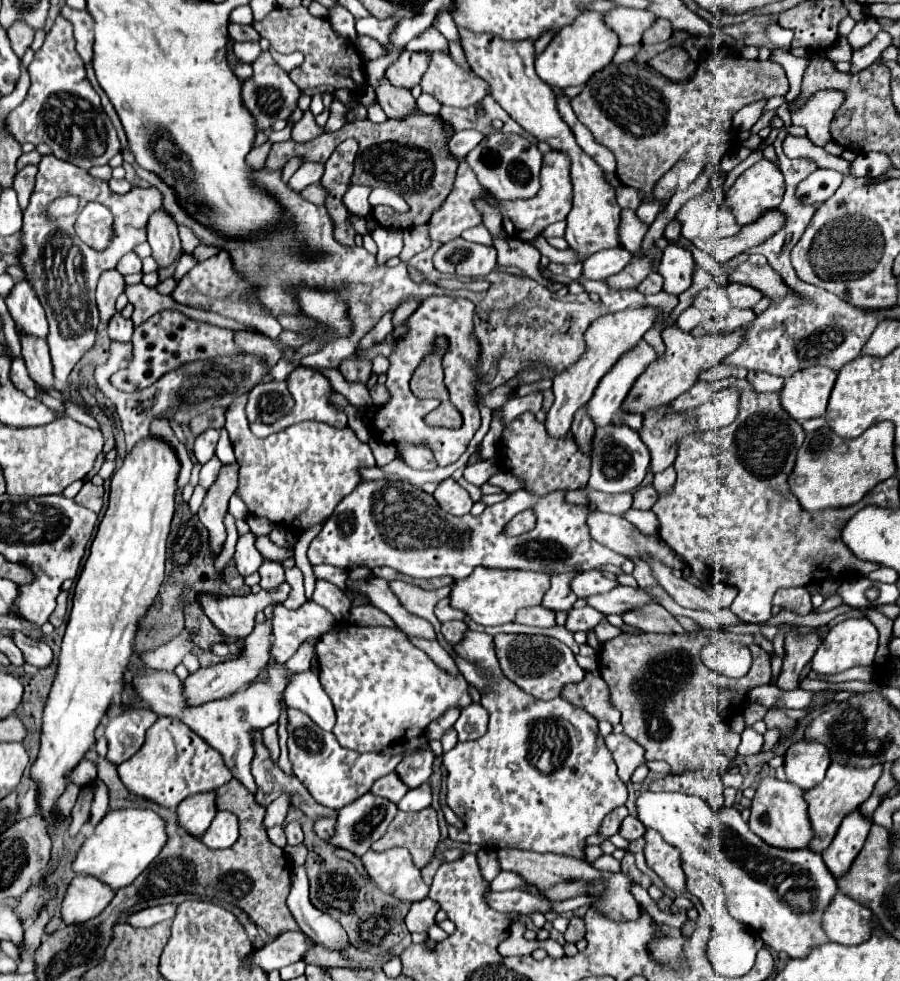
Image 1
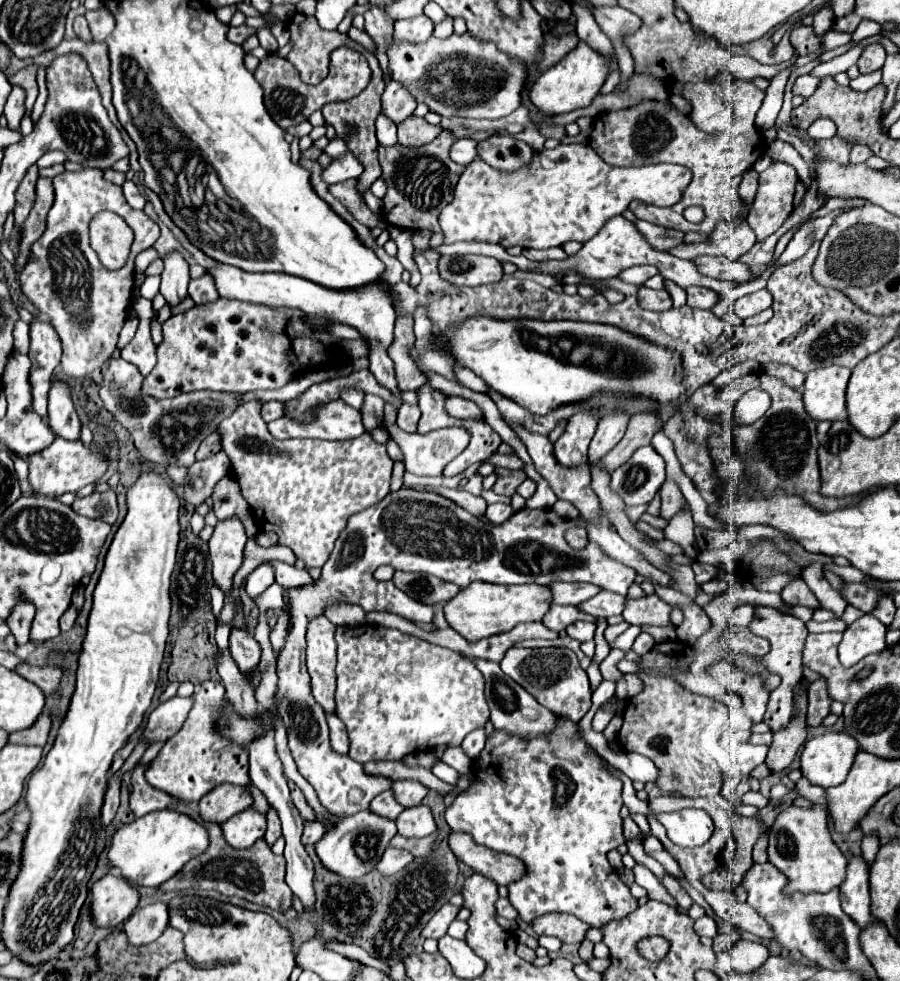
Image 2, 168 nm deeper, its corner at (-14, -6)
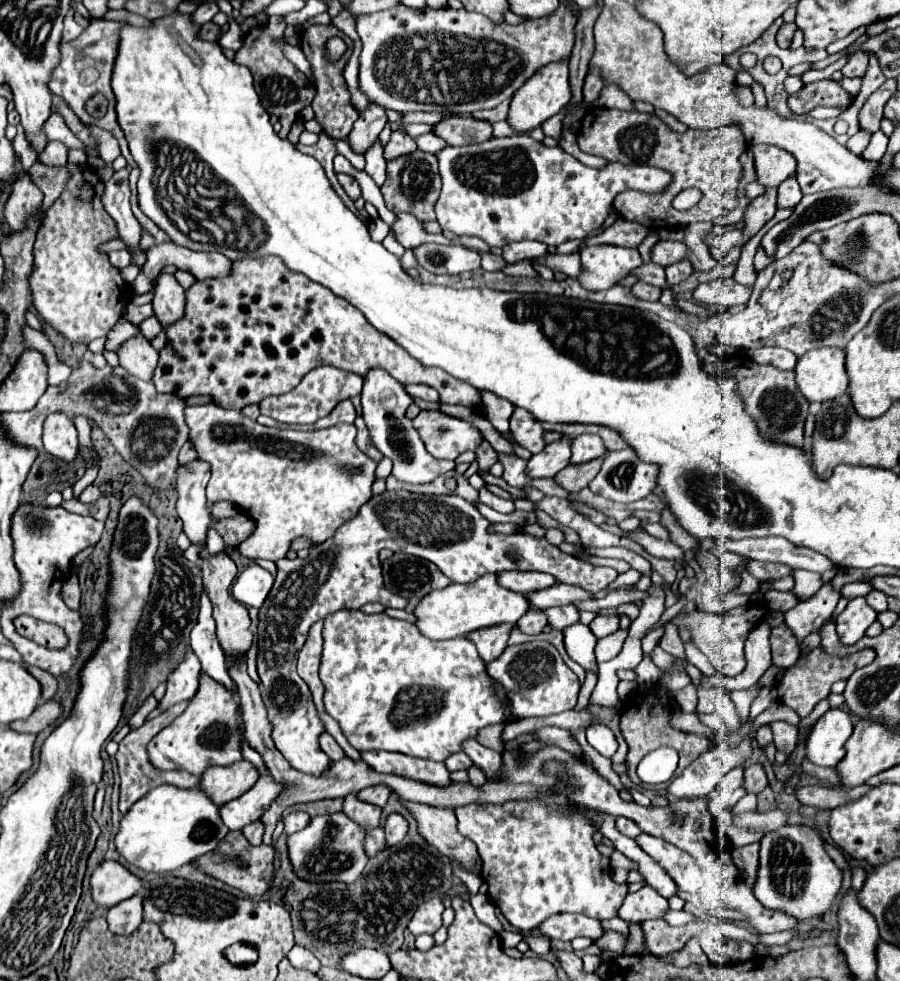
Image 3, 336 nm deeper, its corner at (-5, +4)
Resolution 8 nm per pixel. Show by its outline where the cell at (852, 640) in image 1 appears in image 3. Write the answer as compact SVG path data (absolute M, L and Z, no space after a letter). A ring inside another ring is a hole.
M855 597L849 601L845 611L835 619L837 635L845 645L853 645L865 635L867 627L875 619L877 619L875 609L869 607L869 603L863 597Z

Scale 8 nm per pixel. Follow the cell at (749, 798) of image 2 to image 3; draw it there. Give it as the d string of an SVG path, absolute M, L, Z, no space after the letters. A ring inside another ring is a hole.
M743 797L735 807L733 807L733 811L731 811L731 815L733 817L737 817L737 815L741 815L741 813L747 813L747 811L753 811L757 807L757 797Z

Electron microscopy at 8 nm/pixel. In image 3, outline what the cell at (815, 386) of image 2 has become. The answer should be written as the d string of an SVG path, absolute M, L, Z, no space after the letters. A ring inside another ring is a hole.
M837 347L811 349L807 355L799 357L795 373L799 391L811 403L823 403L831 397L839 397L849 387L845 351Z

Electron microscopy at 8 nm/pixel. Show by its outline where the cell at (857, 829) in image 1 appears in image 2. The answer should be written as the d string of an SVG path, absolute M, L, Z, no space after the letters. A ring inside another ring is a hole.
M852 855L846 867L846 877L840 885L842 909L860 925L874 921L870 915L870 895L868 895L868 861L862 855Z

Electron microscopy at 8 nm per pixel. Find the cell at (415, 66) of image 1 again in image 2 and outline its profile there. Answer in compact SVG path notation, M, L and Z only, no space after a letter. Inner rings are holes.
M388 83L382 95L382 111L394 119L394 123L404 121L404 117L412 115L416 109L416 97L404 83Z

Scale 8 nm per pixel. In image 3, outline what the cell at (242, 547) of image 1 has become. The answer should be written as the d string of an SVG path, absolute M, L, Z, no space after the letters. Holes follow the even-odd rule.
M251 563L245 571L239 573L233 585L233 597L247 607L259 609L259 605L263 605L271 587L273 587L273 575L263 567Z

